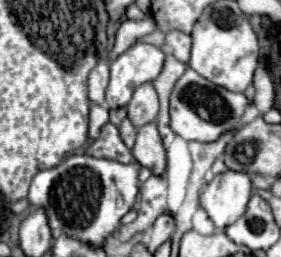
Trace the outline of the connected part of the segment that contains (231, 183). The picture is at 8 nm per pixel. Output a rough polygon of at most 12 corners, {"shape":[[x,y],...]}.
{"shape":[[245,172],[217,174],[201,206],[219,230],[247,210]]}

